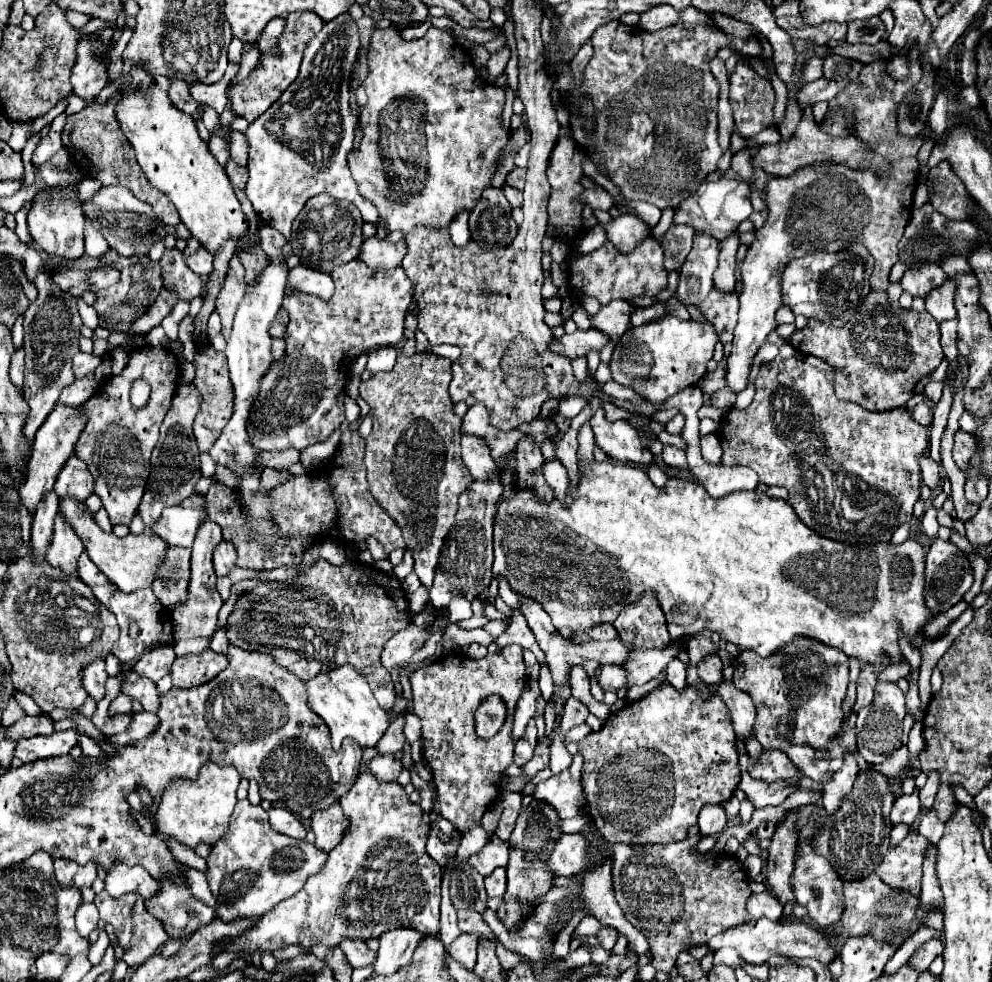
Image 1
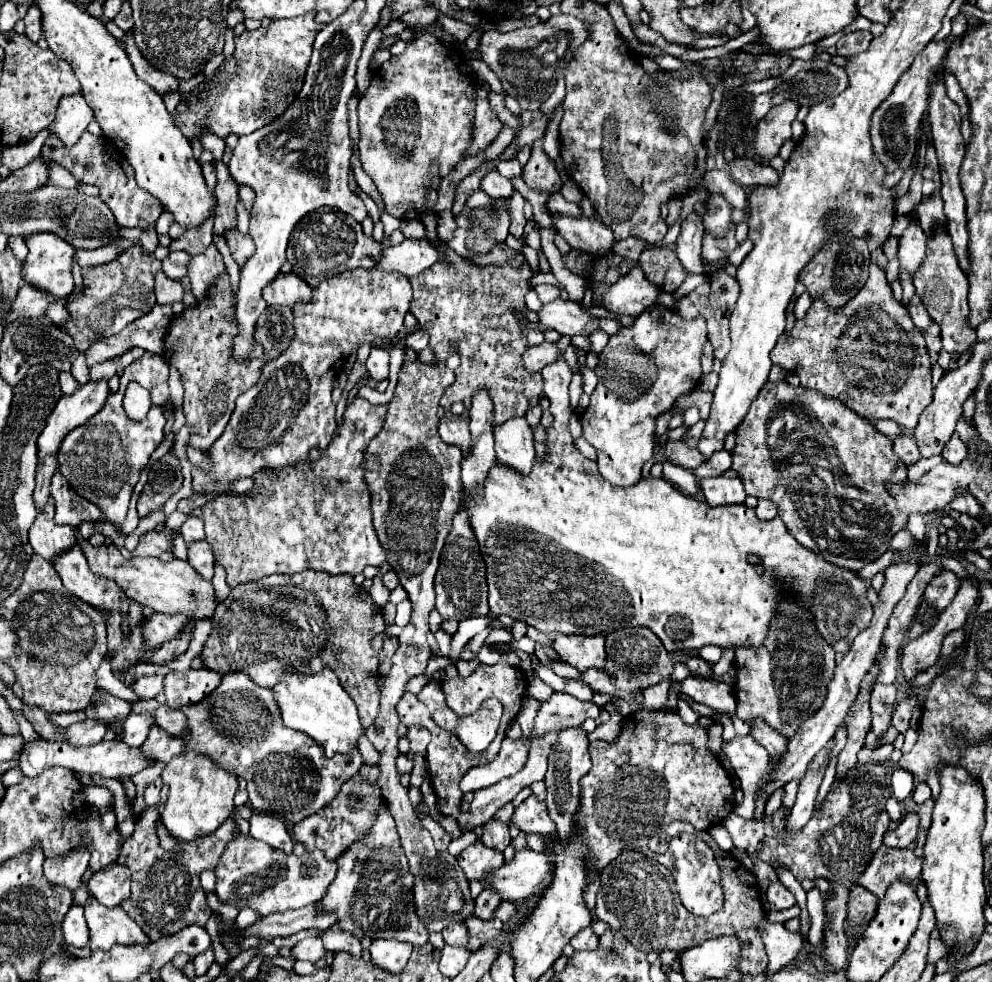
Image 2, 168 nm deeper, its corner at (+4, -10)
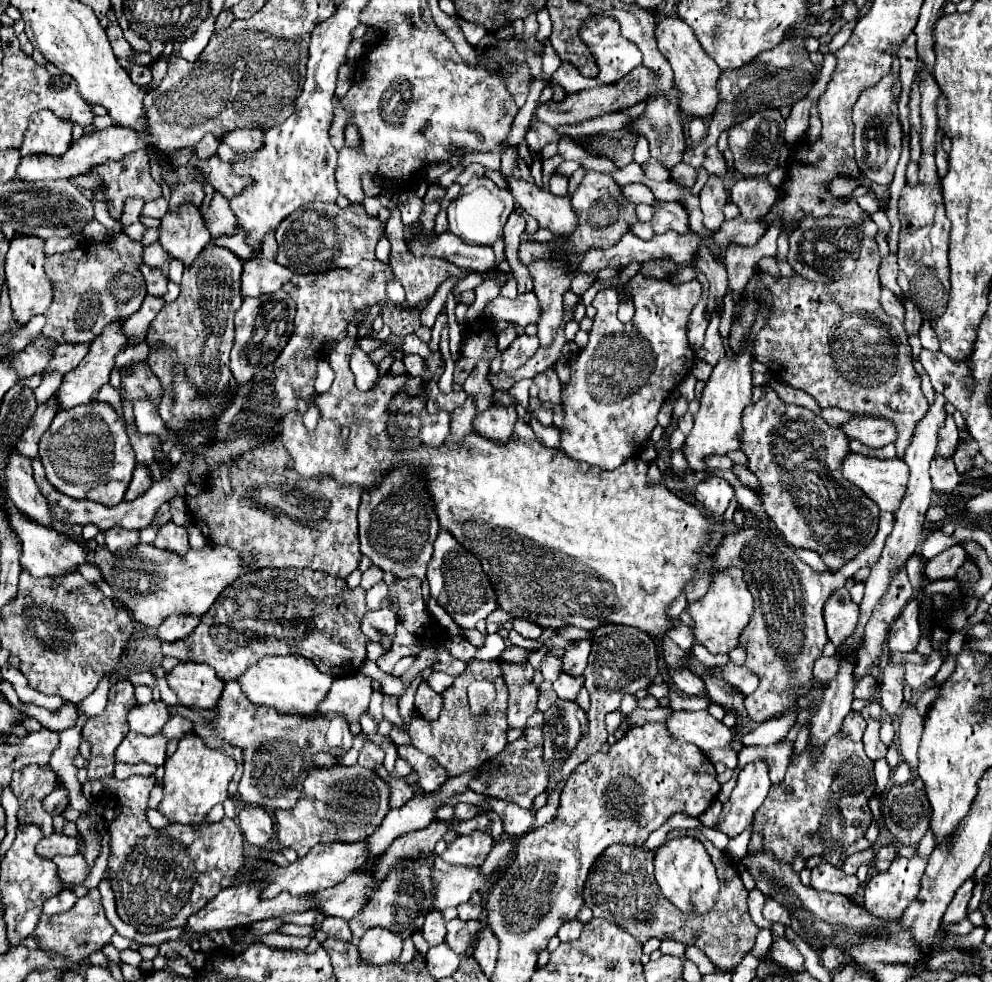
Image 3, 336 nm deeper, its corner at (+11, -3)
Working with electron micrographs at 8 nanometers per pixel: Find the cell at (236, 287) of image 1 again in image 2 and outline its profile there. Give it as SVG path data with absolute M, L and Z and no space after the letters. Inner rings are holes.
M213 244L205 252L191 256L191 262L187 264L187 278L191 280L193 296L197 300L203 300L211 282L215 282L221 272L225 272L225 266L219 250Z

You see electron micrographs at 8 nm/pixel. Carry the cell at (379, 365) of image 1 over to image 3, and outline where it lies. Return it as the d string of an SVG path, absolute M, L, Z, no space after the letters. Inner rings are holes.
M356 347L352 351L352 355L350 355L350 369L356 375L356 387L360 391L372 389L372 385L374 385L374 381L378 377L378 369L372 363L372 359L360 347Z

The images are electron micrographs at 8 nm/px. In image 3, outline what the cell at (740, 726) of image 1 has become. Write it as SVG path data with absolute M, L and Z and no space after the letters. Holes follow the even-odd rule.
M670 669L670 677L684 695L688 695L688 697L706 695L704 681L700 681L700 677L696 677L690 669Z

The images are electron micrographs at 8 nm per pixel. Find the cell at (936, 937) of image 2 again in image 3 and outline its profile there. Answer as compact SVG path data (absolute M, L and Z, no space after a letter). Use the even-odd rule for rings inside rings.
M968 879L968 881L956 891L952 903L948 905L948 909L946 909L944 917L942 917L942 927L940 927L942 931L946 931L950 925L954 925L954 923L958 923L958 921L962 921L962 919L966 917L966 905L968 905L968 901L970 901L970 897L972 897L972 889L974 889L974 881Z

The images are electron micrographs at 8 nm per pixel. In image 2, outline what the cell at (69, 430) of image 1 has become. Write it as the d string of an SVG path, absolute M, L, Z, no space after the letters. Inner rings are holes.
M89 380L87 384L79 386L73 394L63 394L57 400L47 420L47 426L37 440L39 456L55 456L59 444L63 442L63 436L71 432L71 428L85 424L91 416L95 416L105 406L107 396L107 380Z

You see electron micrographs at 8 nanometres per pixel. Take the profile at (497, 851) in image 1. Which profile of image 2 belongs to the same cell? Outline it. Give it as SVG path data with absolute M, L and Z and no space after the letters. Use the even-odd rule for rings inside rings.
M477 840L459 854L457 862L459 868L463 868L467 880L479 880L485 870L499 868L499 864L503 864L503 852L487 848L481 840Z

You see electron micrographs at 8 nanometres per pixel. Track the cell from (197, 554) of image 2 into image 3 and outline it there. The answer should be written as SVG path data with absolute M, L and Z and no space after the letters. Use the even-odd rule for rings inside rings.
M168 521L160 531L158 531L158 537L154 541L156 547L160 549L168 549L168 551L174 551L178 555L186 555L188 549L190 549L190 543L188 543L188 531L186 527L180 527L180 525L174 525L172 521Z

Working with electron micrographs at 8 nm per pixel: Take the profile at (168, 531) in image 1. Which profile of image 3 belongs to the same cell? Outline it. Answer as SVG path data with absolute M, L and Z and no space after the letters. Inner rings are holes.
M112 527L112 529L104 531L104 535L106 535L106 547L110 551L130 549L130 547L136 547L140 543L138 531L128 531L124 527Z

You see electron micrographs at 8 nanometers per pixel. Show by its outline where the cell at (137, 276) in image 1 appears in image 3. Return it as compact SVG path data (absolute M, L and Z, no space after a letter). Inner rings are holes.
M126 233L100 243L82 243L68 255L48 257L44 267L48 277L56 281L56 291L46 311L44 335L58 343L92 343L102 333L104 325L136 313L146 297L140 265L142 245Z

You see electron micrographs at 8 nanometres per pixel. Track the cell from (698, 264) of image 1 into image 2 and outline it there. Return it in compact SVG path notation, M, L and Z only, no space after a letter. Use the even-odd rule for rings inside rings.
M689 214L681 224L681 234L677 238L677 258L681 260L687 274L705 274L701 264L701 240L703 240L703 222L699 216Z

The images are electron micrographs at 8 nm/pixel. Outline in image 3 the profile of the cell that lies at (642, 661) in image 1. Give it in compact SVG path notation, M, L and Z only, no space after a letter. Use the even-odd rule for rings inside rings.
M560 673L560 677L554 683L554 691L558 693L560 699L576 701L582 685L584 685L584 677L572 677L568 673Z

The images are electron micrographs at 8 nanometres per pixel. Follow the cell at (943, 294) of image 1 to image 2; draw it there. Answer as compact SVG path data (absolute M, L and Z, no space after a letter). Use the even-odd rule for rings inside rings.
M913 296L909 302L905 302L905 308L907 308L913 324L915 324L919 330L923 330L923 328L927 328L927 324L931 324L931 318L927 316L927 310L923 308L919 296Z

